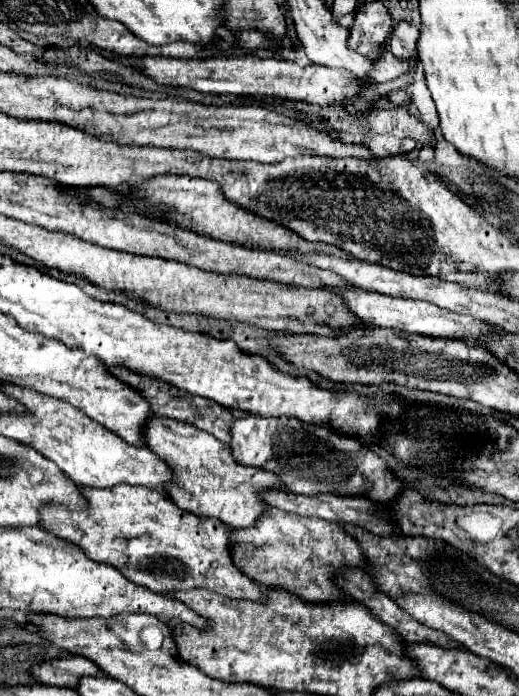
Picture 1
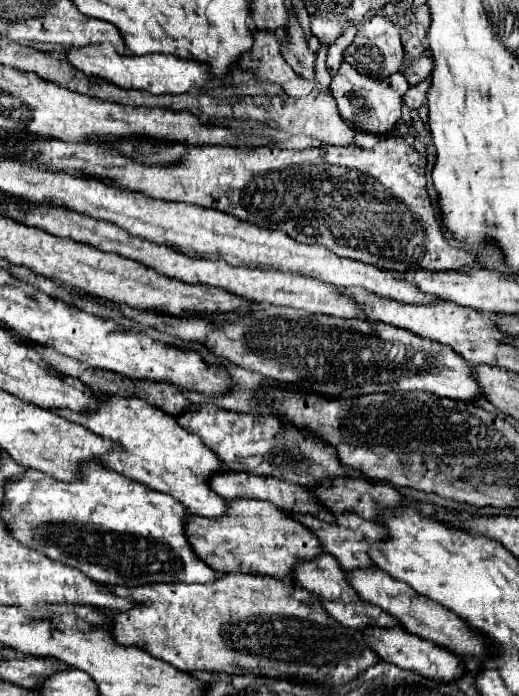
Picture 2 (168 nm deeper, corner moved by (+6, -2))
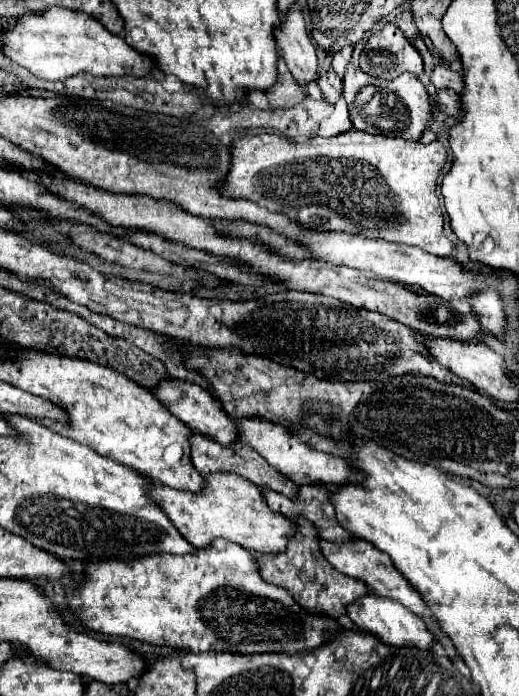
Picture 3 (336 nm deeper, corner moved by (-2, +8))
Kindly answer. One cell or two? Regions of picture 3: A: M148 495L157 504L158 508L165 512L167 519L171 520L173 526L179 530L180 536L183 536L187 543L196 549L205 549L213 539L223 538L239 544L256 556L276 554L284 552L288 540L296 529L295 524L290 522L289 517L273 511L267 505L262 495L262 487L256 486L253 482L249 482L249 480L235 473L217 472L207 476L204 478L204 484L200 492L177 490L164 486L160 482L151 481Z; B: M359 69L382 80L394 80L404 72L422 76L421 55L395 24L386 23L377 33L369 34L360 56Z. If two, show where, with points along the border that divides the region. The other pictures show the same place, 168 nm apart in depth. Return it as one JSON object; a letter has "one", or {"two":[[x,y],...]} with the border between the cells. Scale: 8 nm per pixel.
{"A":"one","B":"one"}

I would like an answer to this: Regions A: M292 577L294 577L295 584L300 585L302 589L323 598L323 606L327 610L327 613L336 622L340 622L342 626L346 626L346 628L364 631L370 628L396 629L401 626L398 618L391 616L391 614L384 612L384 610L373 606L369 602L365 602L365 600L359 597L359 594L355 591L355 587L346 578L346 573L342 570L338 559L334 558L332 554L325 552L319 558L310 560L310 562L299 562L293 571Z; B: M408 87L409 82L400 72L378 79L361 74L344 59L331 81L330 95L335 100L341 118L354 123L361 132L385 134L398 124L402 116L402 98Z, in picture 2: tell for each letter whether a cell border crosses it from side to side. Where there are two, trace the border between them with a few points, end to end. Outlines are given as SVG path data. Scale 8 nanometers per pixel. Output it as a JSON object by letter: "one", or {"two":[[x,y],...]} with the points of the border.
{"A":"one","B":"one"}

